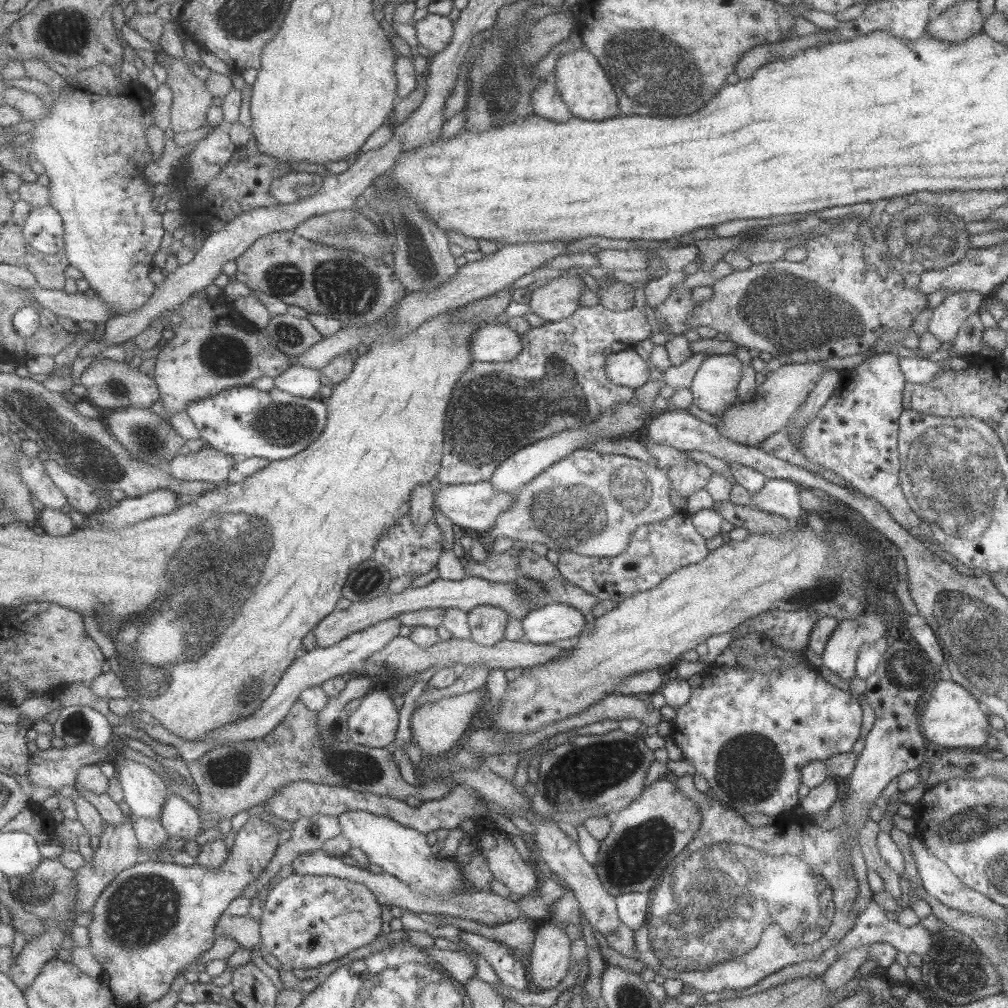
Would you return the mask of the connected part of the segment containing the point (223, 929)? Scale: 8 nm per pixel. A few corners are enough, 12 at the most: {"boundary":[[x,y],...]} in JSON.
{"boundary":[[248,915],[219,916],[214,936],[250,949],[260,946],[259,920]]}

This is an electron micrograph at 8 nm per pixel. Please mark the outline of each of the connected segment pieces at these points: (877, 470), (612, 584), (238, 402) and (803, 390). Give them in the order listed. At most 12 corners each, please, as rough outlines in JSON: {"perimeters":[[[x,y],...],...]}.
{"perimeters":[[[872,354],[793,446],[933,540],[898,481],[906,384]],[[691,516],[630,532],[615,556],[562,550],[558,570],[620,604],[707,556]],[[227,388],[186,412],[206,447],[285,460],[323,432],[320,397]],[[819,361],[773,365],[751,401],[713,426],[759,447],[786,428],[830,369]]]}

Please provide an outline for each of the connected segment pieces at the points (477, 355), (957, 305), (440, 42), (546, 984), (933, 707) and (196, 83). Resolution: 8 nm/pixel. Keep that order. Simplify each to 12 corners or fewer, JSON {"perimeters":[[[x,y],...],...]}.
{"perimeters":[[[491,322],[471,336],[475,362],[507,363],[522,348],[520,335]],[[946,293],[932,308],[927,331],[949,342],[987,297]],[[427,13],[412,26],[418,44],[432,54],[453,35],[447,16]],[[560,924],[537,925],[526,963],[533,990],[551,990],[570,966]],[[939,676],[920,718],[925,738],[982,750],[990,726],[978,699]],[[181,59],[162,65],[172,94],[169,126],[205,126],[212,94]]]}

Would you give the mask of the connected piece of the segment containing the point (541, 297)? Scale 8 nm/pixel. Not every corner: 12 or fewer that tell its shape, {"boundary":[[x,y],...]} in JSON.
{"boundary":[[581,273],[555,277],[532,291],[530,310],[547,322],[581,306]]}

